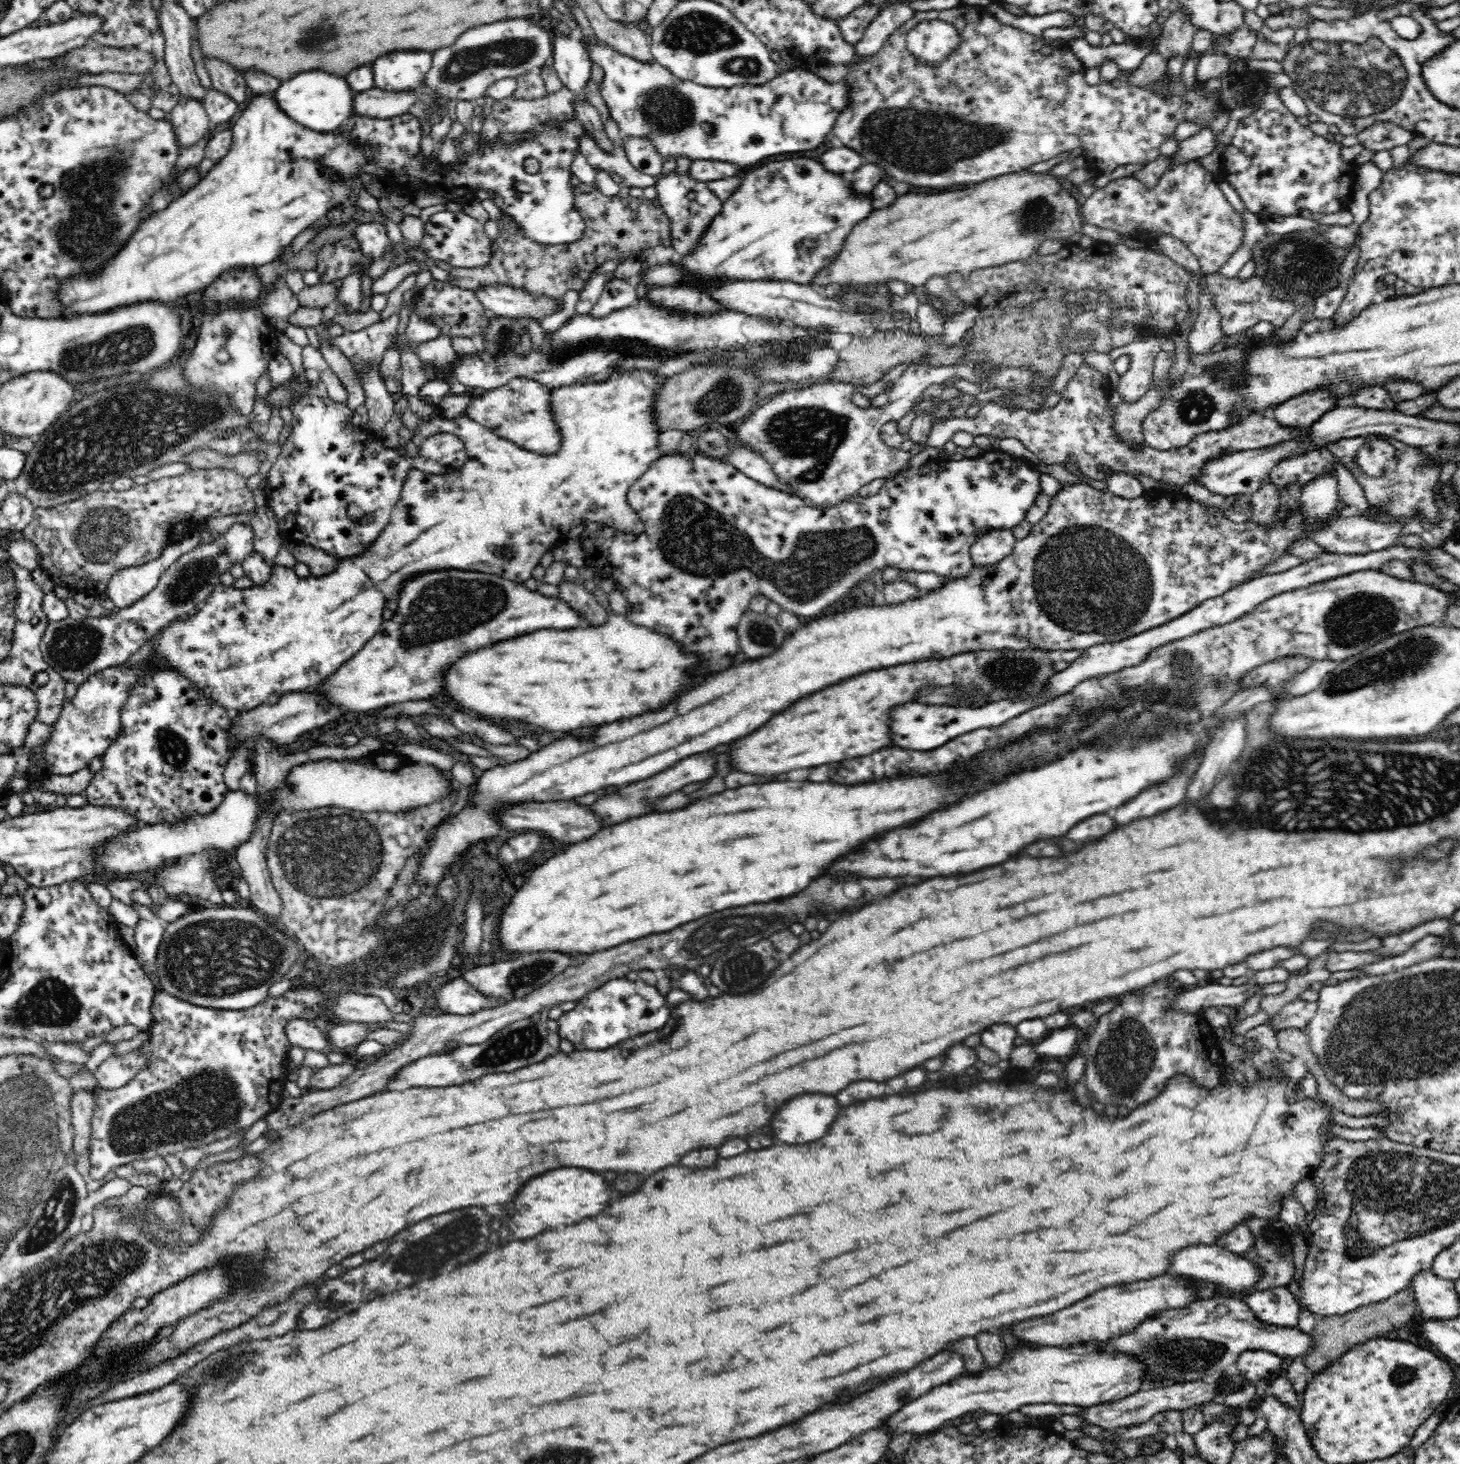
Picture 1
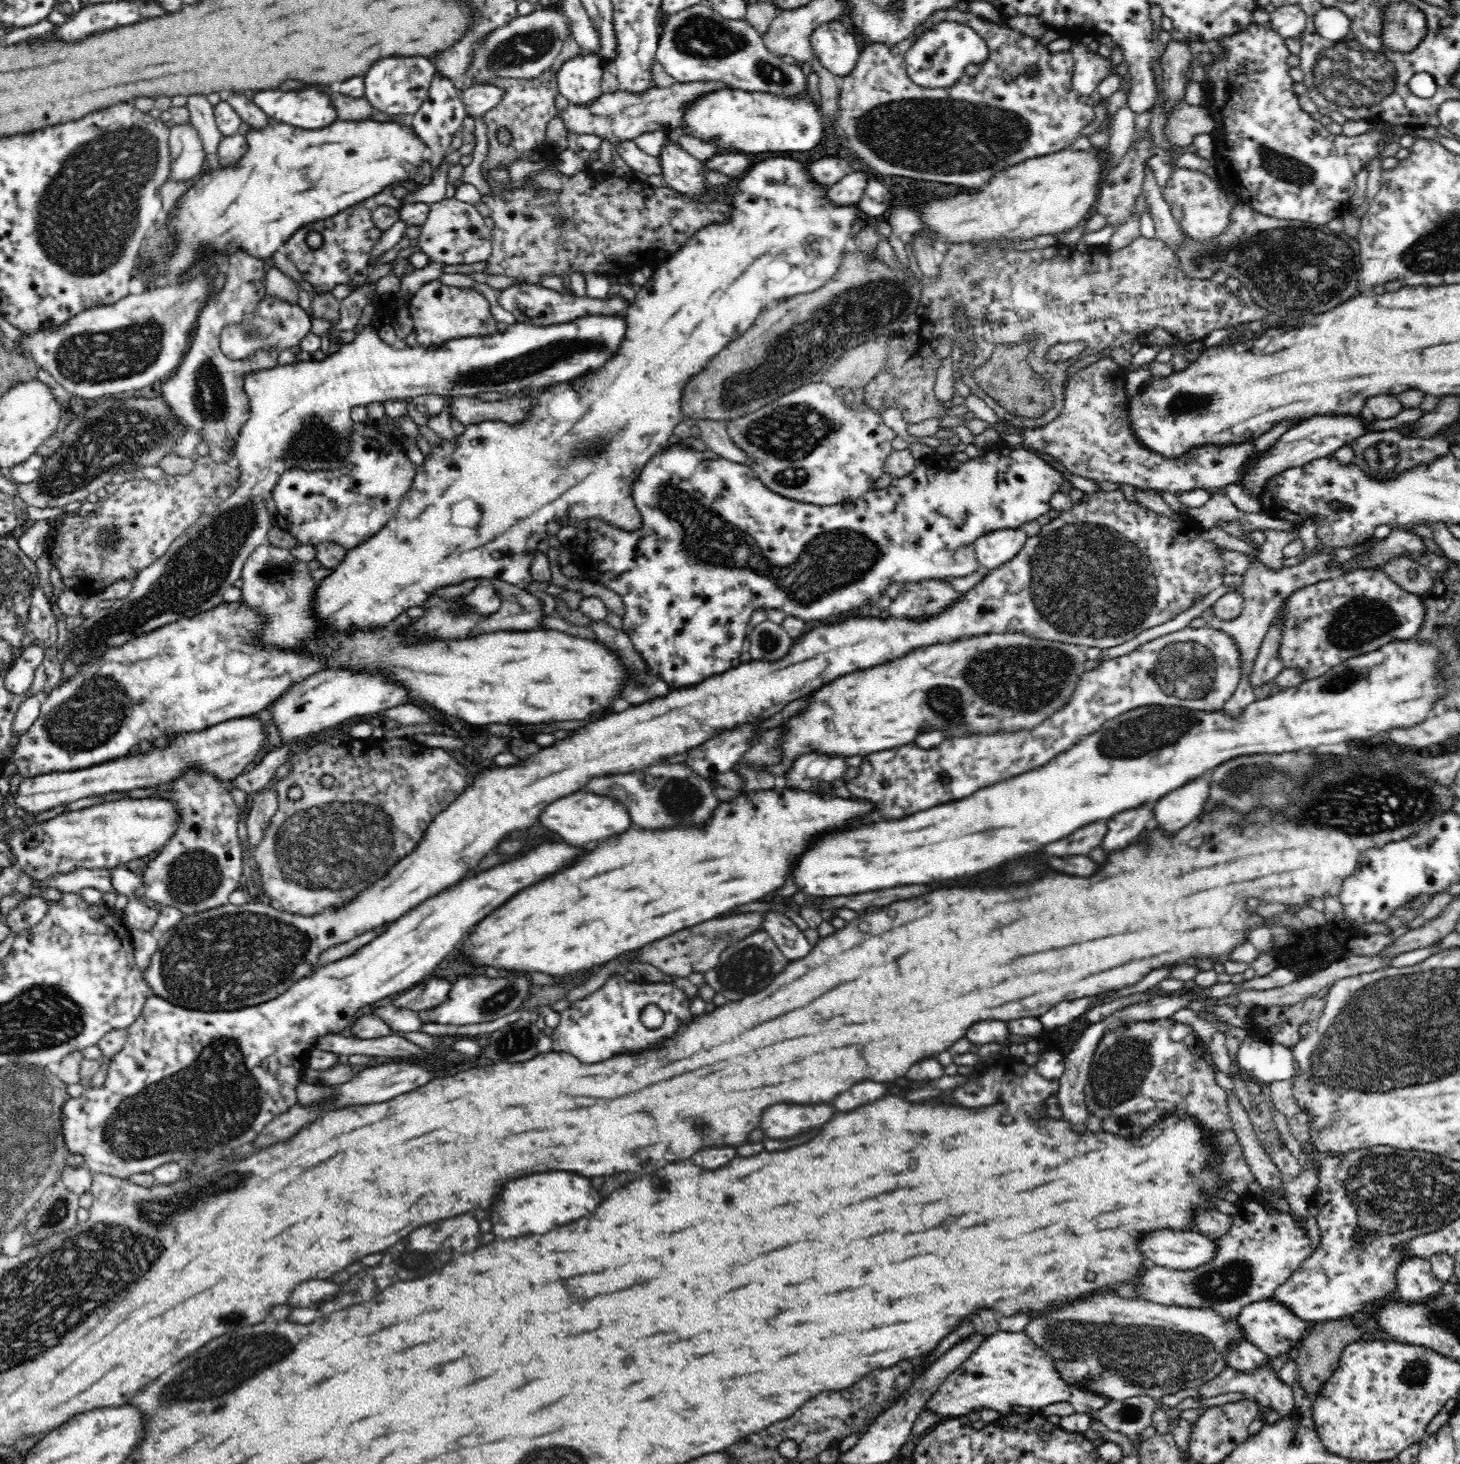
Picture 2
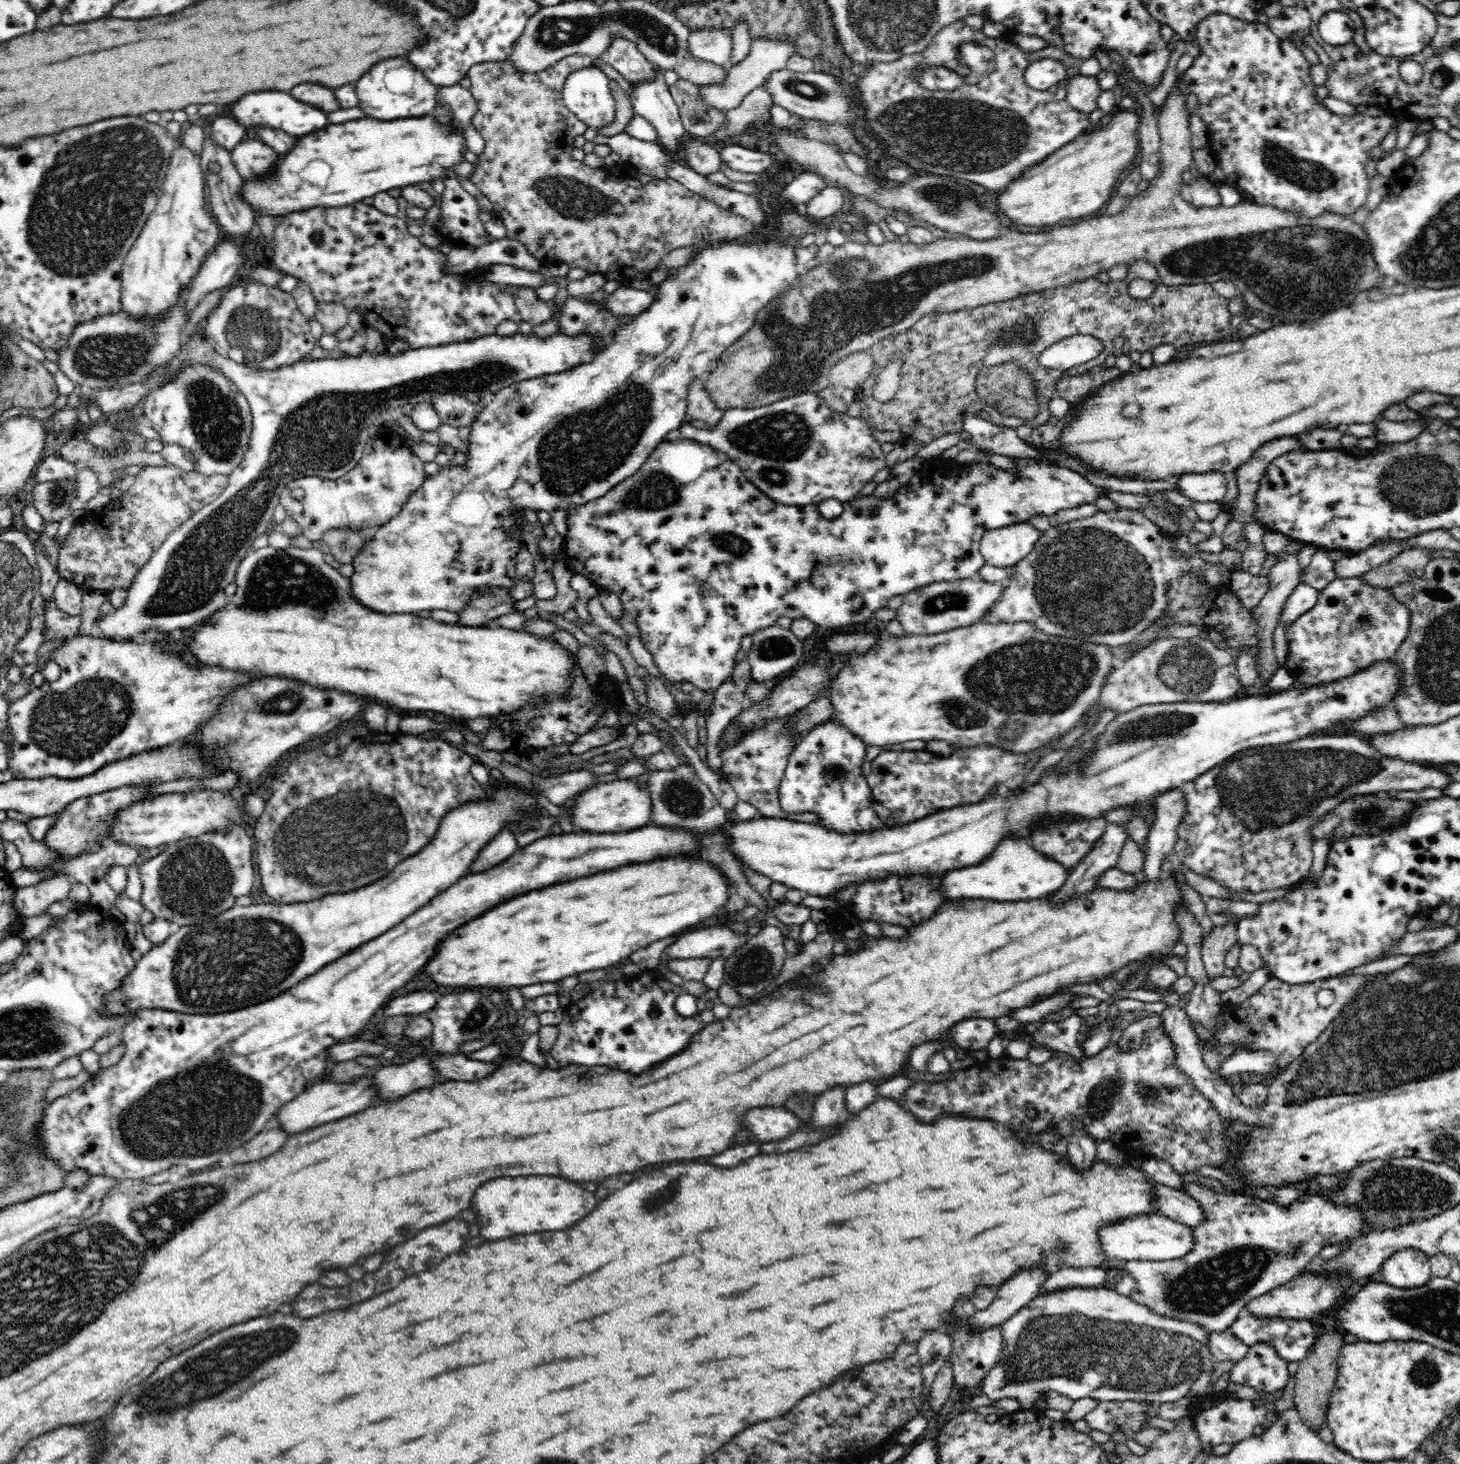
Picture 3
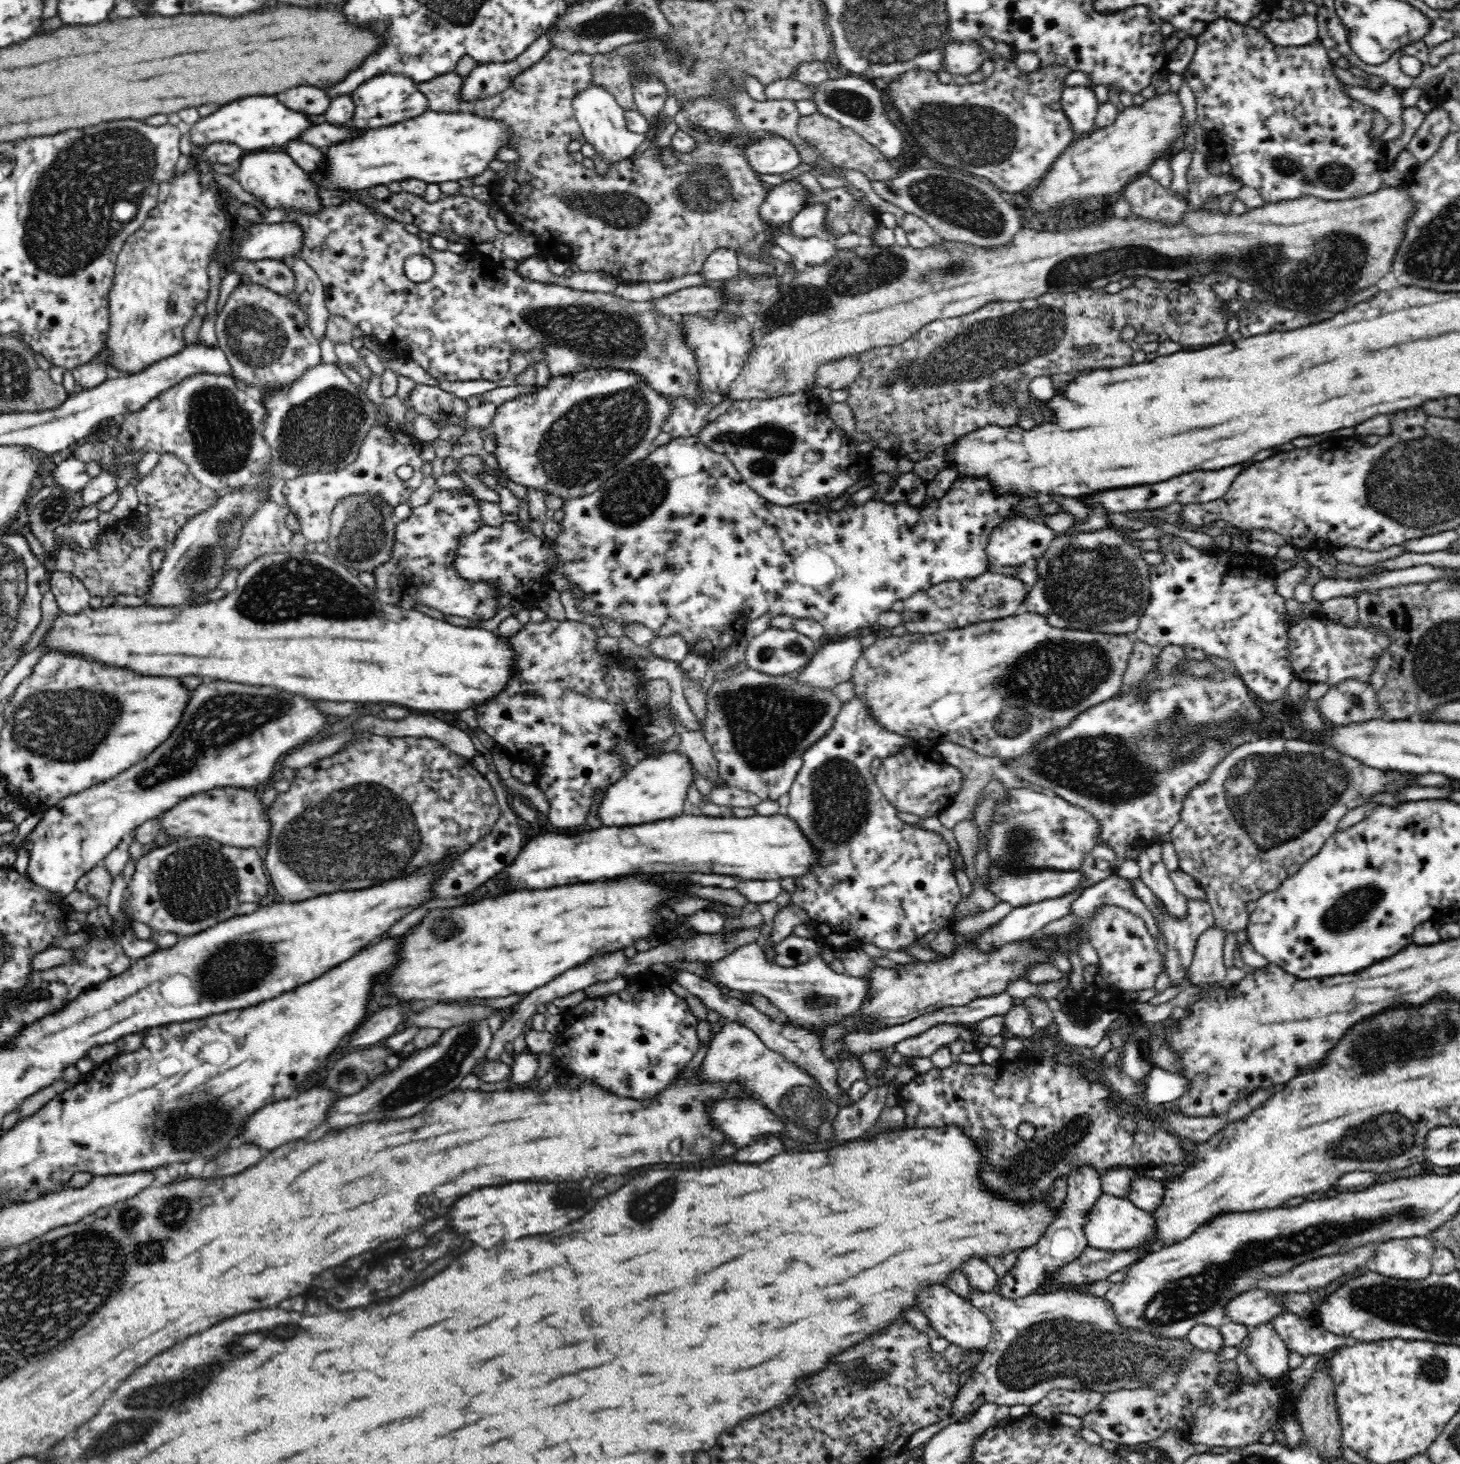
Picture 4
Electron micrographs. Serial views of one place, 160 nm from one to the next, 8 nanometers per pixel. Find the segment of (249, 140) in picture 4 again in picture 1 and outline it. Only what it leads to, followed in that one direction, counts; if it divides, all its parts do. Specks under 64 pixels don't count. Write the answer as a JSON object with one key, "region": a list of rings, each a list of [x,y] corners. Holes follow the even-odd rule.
{"region":[[[312,70],[284,82],[276,90],[274,98],[277,105],[296,123],[319,133],[330,133],[336,131],[354,114],[353,100],[356,94],[350,90],[344,76]]]}

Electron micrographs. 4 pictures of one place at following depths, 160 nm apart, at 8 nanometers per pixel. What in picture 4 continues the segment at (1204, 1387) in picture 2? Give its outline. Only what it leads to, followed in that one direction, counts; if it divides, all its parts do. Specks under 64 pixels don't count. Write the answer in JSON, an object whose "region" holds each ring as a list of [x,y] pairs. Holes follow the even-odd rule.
{"region":[[[1271,1322],[1252,1328],[1245,1355],[1258,1374],[1266,1379],[1284,1378],[1291,1369],[1286,1343],[1272,1329]]]}

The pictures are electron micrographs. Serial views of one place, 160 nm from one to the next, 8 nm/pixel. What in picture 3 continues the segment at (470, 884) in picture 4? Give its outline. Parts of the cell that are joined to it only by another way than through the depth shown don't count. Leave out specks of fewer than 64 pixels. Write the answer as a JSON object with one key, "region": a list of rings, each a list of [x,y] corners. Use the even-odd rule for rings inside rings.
{"region":[[[507,829],[501,830],[484,848],[479,852],[477,859],[471,864],[470,872],[484,872],[500,862],[504,862],[508,856],[512,856],[518,850],[516,837]]]}

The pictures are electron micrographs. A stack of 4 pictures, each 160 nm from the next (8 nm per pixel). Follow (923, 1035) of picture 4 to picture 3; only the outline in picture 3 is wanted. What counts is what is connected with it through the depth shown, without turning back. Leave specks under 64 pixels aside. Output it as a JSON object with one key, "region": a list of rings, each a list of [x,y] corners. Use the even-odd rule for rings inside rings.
{"region":[[[972,1018],[958,1022],[950,1034],[949,1042],[956,1042],[961,1048],[986,1049],[990,1040],[998,1036],[1000,1030],[996,1026],[994,1019],[989,1018]]]}

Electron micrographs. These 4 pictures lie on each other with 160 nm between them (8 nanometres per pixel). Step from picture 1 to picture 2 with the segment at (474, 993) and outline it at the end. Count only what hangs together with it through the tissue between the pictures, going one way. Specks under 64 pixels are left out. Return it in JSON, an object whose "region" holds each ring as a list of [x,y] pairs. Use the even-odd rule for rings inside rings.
{"region":[[[430,977],[427,983],[420,982],[411,989],[403,991],[393,1001],[393,1005],[413,1011],[430,1010],[447,1001],[450,990],[451,983],[449,981],[440,980],[440,978],[434,980],[433,977]]]}

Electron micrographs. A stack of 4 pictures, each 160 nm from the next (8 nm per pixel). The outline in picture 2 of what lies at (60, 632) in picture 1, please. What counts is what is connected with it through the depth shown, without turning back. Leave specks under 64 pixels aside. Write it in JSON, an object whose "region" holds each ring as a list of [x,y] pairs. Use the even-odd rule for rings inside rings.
{"region":[[[622,314],[586,315],[543,327],[517,322],[515,328],[507,329],[504,334],[496,332],[492,336],[460,338],[430,348],[387,346],[380,341],[372,323],[357,328],[355,332],[353,342],[343,344],[335,353],[320,358],[320,361],[295,361],[291,365],[276,365],[244,377],[244,390],[251,406],[250,418],[244,422],[234,440],[242,484],[217,508],[217,512],[202,515],[169,546],[163,557],[141,570],[135,576],[134,586],[126,598],[113,600],[109,609],[98,609],[94,616],[84,618],[81,624],[71,628],[57,654],[61,662],[71,660],[77,670],[81,669],[84,663],[92,662],[109,648],[121,647],[132,638],[218,606],[224,600],[224,592],[241,577],[244,563],[252,551],[266,543],[273,518],[273,513],[266,509],[266,500],[272,499],[271,490],[278,483],[280,474],[292,466],[304,470],[336,470],[342,466],[342,460],[350,448],[348,438],[352,434],[352,406],[424,394],[476,397],[478,392],[505,395],[522,390],[547,389],[598,370],[620,350],[628,330]]]}

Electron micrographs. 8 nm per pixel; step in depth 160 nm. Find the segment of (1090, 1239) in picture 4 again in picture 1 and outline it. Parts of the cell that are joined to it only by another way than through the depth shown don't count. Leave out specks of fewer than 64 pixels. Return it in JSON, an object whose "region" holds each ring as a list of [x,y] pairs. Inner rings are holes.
{"region":[[[1200,1244],[1200,1246],[1184,1248],[1178,1252],[1178,1256],[1172,1258],[1172,1262],[1174,1262],[1172,1270],[1176,1274],[1192,1276],[1193,1279],[1205,1282],[1209,1287],[1221,1286],[1230,1293],[1244,1294],[1244,1292],[1250,1292],[1250,1289],[1257,1285],[1257,1282],[1263,1277],[1261,1266],[1218,1245],[1202,1246]]]}

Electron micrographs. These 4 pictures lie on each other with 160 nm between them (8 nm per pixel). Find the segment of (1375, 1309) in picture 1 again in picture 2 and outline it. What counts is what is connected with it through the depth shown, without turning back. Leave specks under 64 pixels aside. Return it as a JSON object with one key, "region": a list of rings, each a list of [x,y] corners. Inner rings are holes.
{"region":[[[1351,1317],[1319,1322],[1301,1339],[1296,1347],[1298,1353],[1293,1355],[1294,1362],[1299,1370],[1296,1378],[1299,1379],[1302,1388],[1312,1400],[1320,1392],[1320,1388],[1328,1380],[1328,1376],[1334,1372],[1334,1368],[1338,1366],[1338,1360],[1340,1360],[1340,1354],[1343,1353],[1344,1348],[1362,1339],[1363,1333],[1359,1327],[1360,1325],[1356,1325]]]}

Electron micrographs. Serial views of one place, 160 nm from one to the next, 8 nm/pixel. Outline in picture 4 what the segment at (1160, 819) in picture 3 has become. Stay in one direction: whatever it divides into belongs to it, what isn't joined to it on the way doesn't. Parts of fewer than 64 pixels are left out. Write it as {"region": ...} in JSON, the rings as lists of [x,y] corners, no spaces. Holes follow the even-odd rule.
{"region":[[[1164,839],[1152,842],[1142,848],[1137,864],[1139,878],[1159,898],[1167,913],[1174,919],[1183,921],[1187,915],[1189,900],[1176,889],[1162,858]]]}

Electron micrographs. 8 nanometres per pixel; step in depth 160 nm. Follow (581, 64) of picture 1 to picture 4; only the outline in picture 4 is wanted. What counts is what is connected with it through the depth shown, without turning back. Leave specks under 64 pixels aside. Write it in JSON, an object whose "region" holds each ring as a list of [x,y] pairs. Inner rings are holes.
{"region":[[[590,82],[584,90],[576,90],[576,96],[572,98],[572,110],[588,144],[592,144],[595,153],[600,154],[609,164],[633,158],[636,148],[648,137],[628,130],[624,119],[625,109],[603,86]]]}

